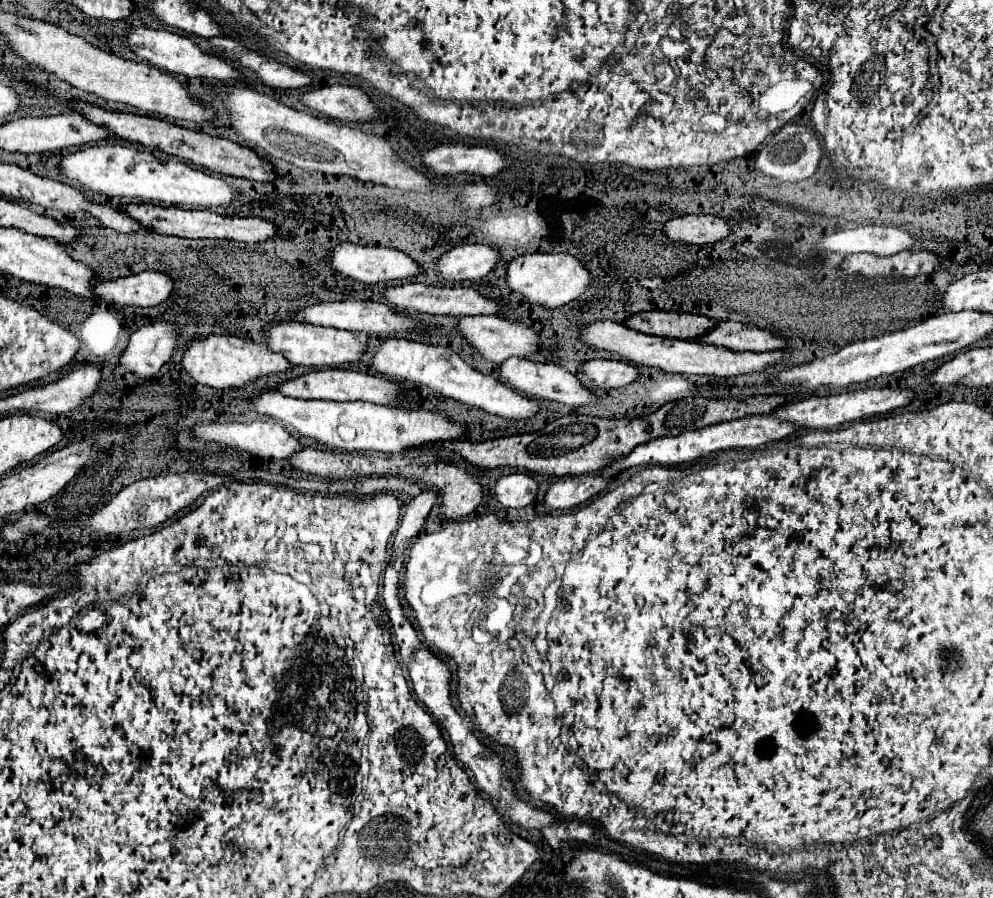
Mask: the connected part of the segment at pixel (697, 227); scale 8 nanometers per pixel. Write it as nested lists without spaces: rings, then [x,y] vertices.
[[[683,215],[665,223],[665,233],[681,243],[715,243],[731,233],[731,225],[715,215]]]

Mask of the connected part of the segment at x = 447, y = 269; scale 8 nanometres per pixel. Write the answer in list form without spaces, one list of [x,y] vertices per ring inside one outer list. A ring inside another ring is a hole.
[[[471,243],[447,251],[437,261],[437,267],[441,275],[449,281],[471,281],[471,279],[481,279],[489,271],[493,271],[497,261],[499,261],[499,251],[495,247]]]

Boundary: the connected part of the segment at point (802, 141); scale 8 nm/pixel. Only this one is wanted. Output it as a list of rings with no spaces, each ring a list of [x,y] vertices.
[[[785,125],[779,133],[775,133],[771,137],[771,141],[757,153],[755,157],[755,169],[763,171],[767,177],[775,177],[779,181],[803,181],[809,179],[811,175],[815,175],[815,171],[819,169],[823,151],[821,151],[821,143],[815,135],[813,129],[805,127],[805,125]]]

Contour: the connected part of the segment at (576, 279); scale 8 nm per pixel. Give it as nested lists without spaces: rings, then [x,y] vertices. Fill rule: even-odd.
[[[533,253],[533,255],[523,255],[523,257],[513,259],[507,267],[505,281],[511,287],[511,291],[525,295],[531,303],[553,309],[553,307],[561,307],[569,301],[575,301],[579,295],[583,295],[587,291],[587,287],[591,287],[591,273],[573,255]]]

